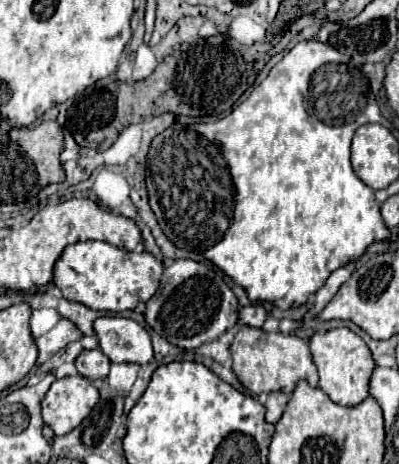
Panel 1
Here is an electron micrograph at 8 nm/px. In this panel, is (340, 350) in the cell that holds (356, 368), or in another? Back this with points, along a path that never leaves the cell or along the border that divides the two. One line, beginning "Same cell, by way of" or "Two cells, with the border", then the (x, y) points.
Same cell, by way of (352, 370)

